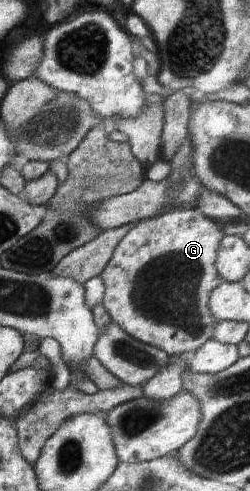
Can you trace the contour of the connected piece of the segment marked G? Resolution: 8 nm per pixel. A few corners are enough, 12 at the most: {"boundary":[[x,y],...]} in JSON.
{"boundary":[[139,222],[101,273],[111,322],[169,355],[212,340],[223,228]]}

